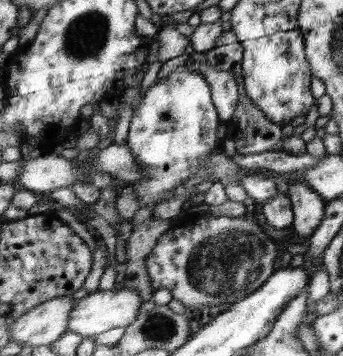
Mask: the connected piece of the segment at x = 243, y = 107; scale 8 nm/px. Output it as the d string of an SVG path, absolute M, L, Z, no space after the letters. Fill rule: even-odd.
M241 88L238 103L239 107L235 110L233 119L223 123L225 128L227 128L226 137L233 139L236 151L247 155L250 153L263 153L264 151L273 150L274 145L283 139L283 127L265 118L265 114L258 108L258 105L247 97L244 88Z

